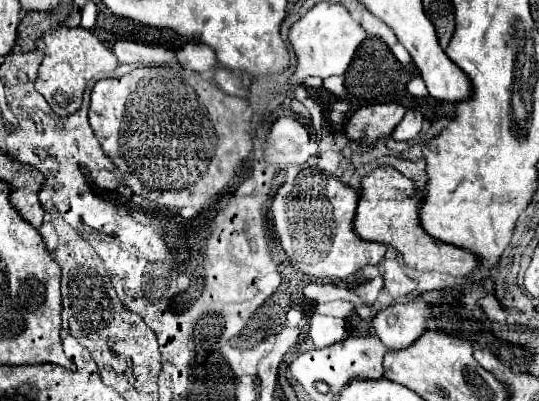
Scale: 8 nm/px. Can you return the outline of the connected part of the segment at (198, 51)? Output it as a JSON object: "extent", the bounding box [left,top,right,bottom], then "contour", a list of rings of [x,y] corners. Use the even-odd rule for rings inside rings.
{"extent":[177,43,217,73],"contour":[[[187,43],[183,49],[177,51],[177,59],[185,69],[193,69],[197,73],[207,71],[211,65],[217,63],[213,49],[205,43]]]}

